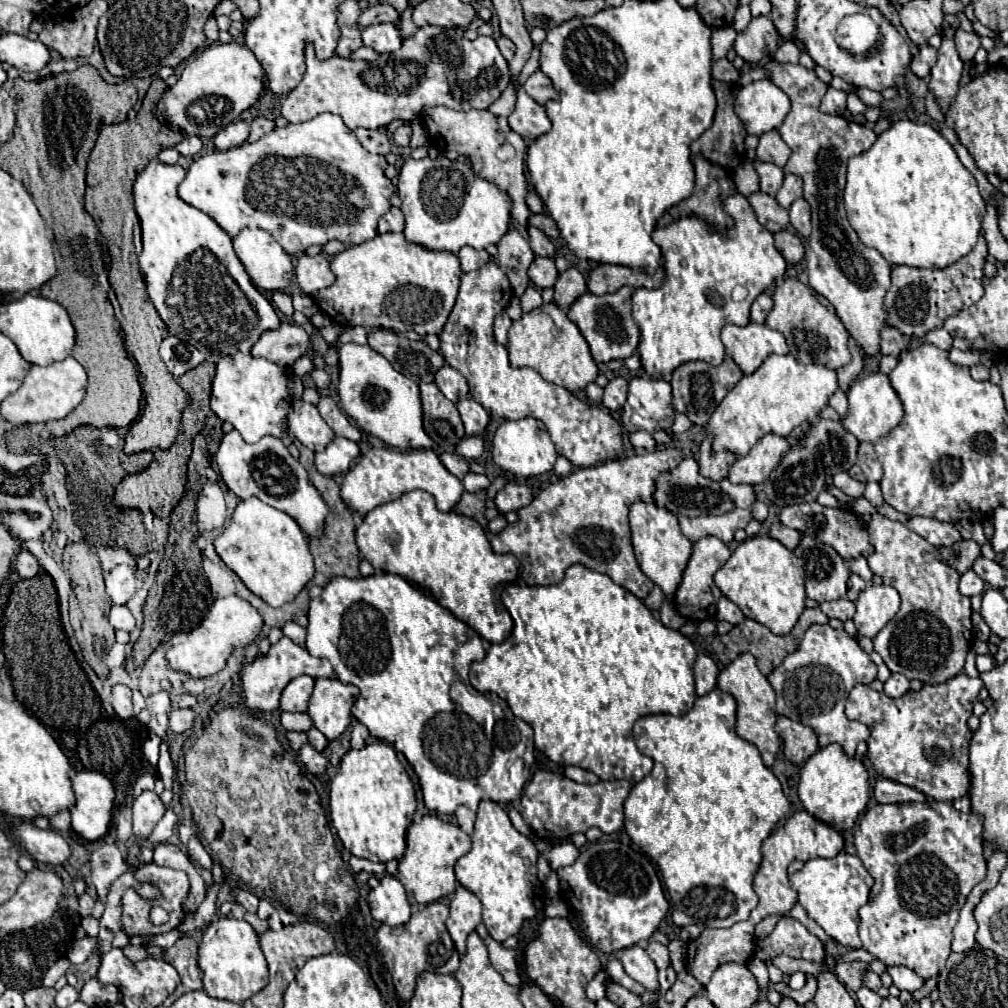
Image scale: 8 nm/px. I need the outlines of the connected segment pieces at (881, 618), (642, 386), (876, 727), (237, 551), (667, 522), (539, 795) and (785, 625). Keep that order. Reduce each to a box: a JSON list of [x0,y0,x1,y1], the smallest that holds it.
[[853,585,899,639],[621,377,673,433],[845,673,983,801],[213,497,313,607],[629,503,691,601],[517,771,631,841],[715,537,805,635]]

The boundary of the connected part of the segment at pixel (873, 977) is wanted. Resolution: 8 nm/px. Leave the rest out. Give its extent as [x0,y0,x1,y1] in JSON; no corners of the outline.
[863,969,881,991]

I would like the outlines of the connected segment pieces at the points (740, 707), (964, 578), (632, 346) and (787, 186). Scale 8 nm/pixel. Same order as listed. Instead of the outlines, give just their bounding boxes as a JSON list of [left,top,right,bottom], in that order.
[[719,653,781,767],[959,569,985,597],[567,287,641,363],[777,175,803,209]]

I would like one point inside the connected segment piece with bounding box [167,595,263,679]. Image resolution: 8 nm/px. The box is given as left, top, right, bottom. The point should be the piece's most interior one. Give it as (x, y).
(232, 622)

